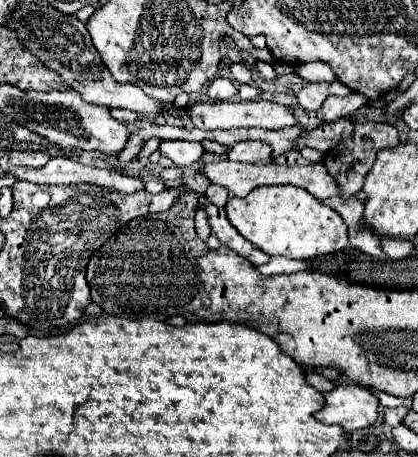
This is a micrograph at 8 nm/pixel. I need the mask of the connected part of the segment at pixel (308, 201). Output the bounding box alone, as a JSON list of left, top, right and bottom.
[226,185,348,259]

